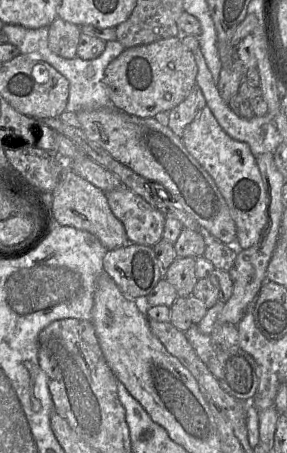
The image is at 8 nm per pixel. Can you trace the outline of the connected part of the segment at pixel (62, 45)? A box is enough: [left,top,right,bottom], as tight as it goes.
[48,18,81,59]

